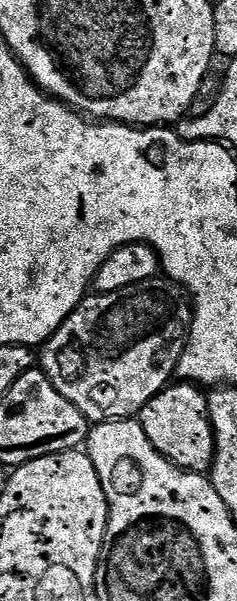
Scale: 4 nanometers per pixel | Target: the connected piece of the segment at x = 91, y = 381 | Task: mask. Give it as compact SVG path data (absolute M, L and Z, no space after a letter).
M168 279L144 281L135 287L123 287L123 291L92 296L73 314L70 312L45 342L39 353L40 368L51 379L55 391L75 403L90 423L136 418L144 405L174 380L193 325L191 298L181 286Z

